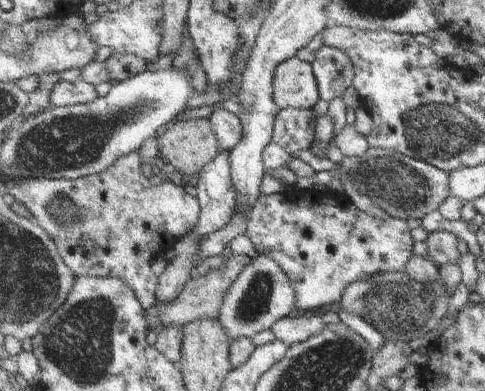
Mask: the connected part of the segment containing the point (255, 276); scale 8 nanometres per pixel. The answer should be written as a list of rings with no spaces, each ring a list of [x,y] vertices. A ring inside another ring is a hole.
[[[260,254],[233,282],[224,297],[217,321],[228,333],[231,343],[241,338],[252,339],[256,333],[271,328],[282,319],[296,314],[296,291],[281,266],[266,254]]]

